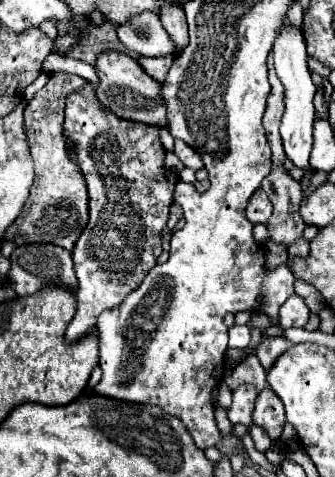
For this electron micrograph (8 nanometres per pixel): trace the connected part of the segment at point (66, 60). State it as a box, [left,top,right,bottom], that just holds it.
[42,52,99,89]

